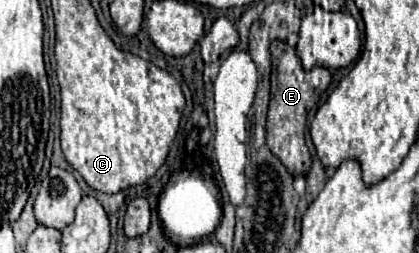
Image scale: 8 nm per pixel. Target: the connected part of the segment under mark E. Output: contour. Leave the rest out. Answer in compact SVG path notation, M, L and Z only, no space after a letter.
M285 41L271 43L271 103L267 113L267 147L279 157L291 175L305 175L311 167L311 157L305 145L307 113L317 105L319 95L331 83L331 73L325 69L305 71L299 59L299 51Z

